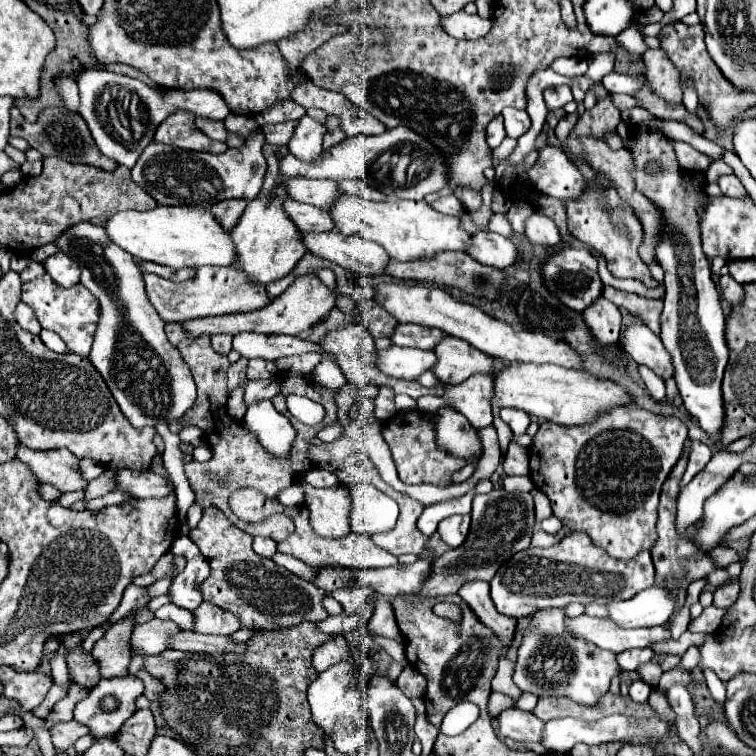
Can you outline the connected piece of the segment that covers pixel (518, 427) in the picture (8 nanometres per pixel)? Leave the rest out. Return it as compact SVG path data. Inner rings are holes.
M502 408L500 410L500 418L512 428L514 434L524 434L526 428L530 426L530 416L520 412L520 410L514 410L514 408Z

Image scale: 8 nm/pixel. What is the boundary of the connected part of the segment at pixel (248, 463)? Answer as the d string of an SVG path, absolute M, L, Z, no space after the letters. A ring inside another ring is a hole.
M166 324L166 336L168 340L180 350L184 362L190 366L190 372L194 378L196 386L198 386L198 400L194 404L194 408L180 420L190 420L190 424L202 428L208 436L208 444L214 452L214 458L207 462L186 462L184 472L188 478L190 488L196 494L196 504L202 508L208 506L218 506L226 512L226 516L234 516L234 513L228 505L230 494L238 488L256 488L258 492L262 492L268 498L276 498L276 494L284 488L288 488L292 484L292 476L294 474L302 474L308 472L308 464L296 464L296 460L308 460L308 448L312 448L312 438L316 438L316 434L326 428L328 424L336 422L336 412L338 412L338 404L336 404L336 390L332 388L324 388L324 386L316 386L310 380L304 380L302 374L298 372L290 372L282 378L282 386L280 386L280 394L274 396L274 406L278 412L282 412L286 418L290 418L292 426L296 428L296 440L292 446L292 456L288 460L278 460L274 456L270 456L256 438L252 438L252 434L244 432L242 424L236 422L234 418L230 418L226 414L227 405L227 370L230 366L228 358L216 354L210 346L210 336L198 336L198 338L190 338L184 328L180 324ZM288 394L304 394L316 402L320 402L326 408L326 418L316 424L316 426L306 426L302 422L298 422L294 416L290 416L288 406L286 406L286 396ZM218 480L224 480L224 486L218 486Z

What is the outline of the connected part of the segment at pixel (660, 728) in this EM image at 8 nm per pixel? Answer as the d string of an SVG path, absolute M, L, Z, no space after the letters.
M608 716L604 720L598 720L598 722L584 722L584 720L576 720L576 718L560 718L560 720L546 722L540 744L550 754L568 754L580 742L584 742L584 744L604 744L604 742L630 740L630 738L660 740L666 734L668 734L668 726L662 720L632 720L632 718L624 718L624 716Z

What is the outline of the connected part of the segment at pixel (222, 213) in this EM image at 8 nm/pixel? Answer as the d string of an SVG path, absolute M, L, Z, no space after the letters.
M222 200L220 204L212 206L212 214L218 220L218 224L226 232L230 232L236 226L236 222L238 222L240 214L244 212L246 204L248 204L248 200Z

